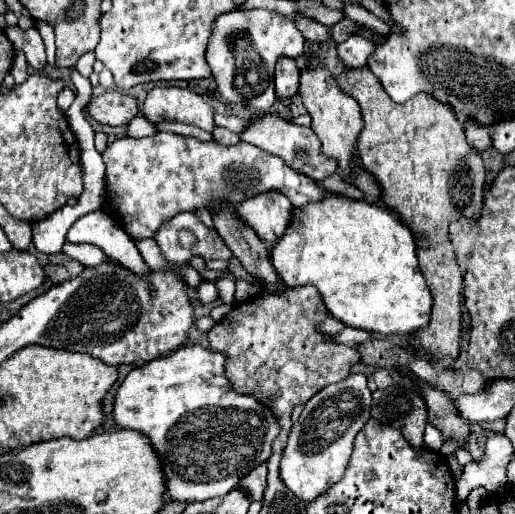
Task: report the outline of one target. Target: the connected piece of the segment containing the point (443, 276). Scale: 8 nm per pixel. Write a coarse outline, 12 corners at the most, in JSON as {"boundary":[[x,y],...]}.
{"boundary":[[368,66],[360,162],[414,230],[434,306],[410,342],[458,358],[462,274],[448,226],[486,176],[452,106],[396,104]]}

